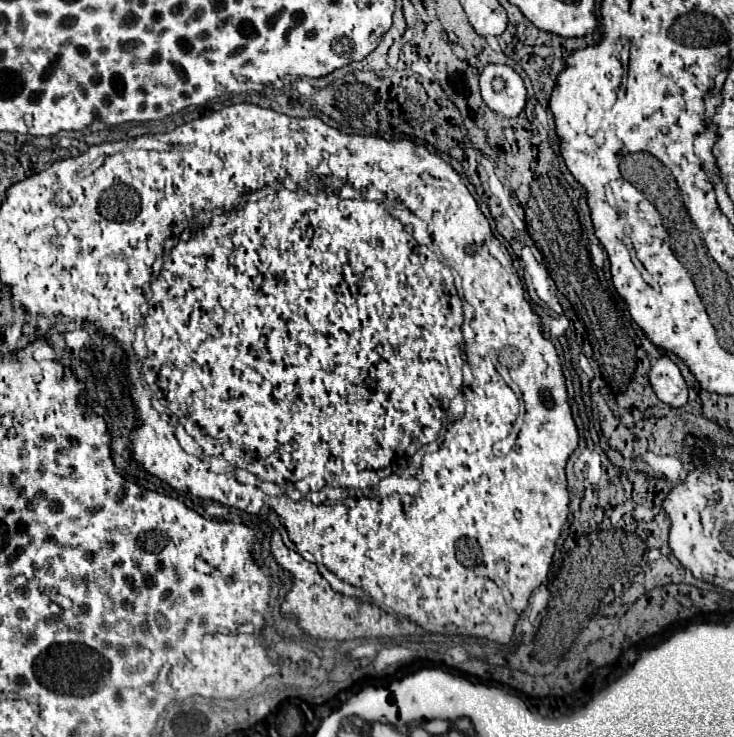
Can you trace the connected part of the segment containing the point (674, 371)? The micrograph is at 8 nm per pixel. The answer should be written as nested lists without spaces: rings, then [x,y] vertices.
[[[662,355],[652,363],[652,367],[648,369],[648,381],[660,401],[672,407],[684,407],[688,403],[686,381],[680,375],[678,365],[670,357]]]

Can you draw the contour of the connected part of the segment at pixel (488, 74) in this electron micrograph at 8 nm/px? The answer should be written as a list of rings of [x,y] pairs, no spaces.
[[[486,65],[480,73],[480,93],[484,103],[500,117],[518,117],[526,105],[522,77],[510,65]]]

